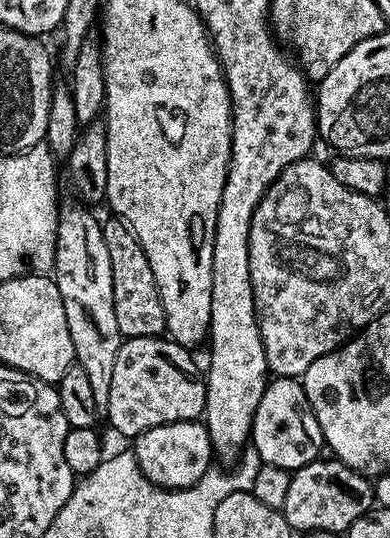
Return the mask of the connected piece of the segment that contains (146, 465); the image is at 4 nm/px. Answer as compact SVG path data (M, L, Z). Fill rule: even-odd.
M202 420L173 422L148 428L133 439L132 449L144 476L148 476L148 480L152 480L164 490L188 488L199 482L212 466L210 434L206 430L205 421Z

